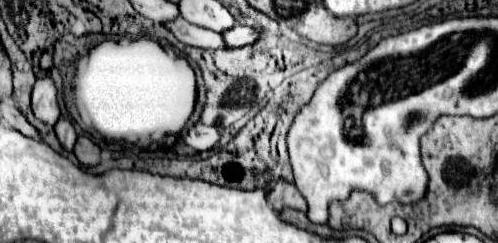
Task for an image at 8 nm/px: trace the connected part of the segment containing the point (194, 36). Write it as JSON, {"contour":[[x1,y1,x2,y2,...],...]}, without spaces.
{"contour":[[183,17,173,19,171,23,163,23,163,25,185,45,193,45,193,47,201,47,201,49,221,49,221,47,225,47,221,33,191,25]]}

